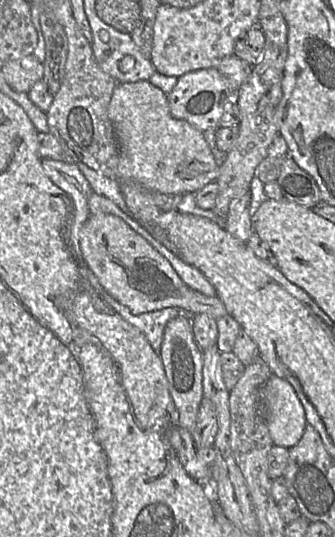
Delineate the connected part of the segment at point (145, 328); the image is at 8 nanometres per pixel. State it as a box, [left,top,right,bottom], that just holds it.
[98,283,182,354]

